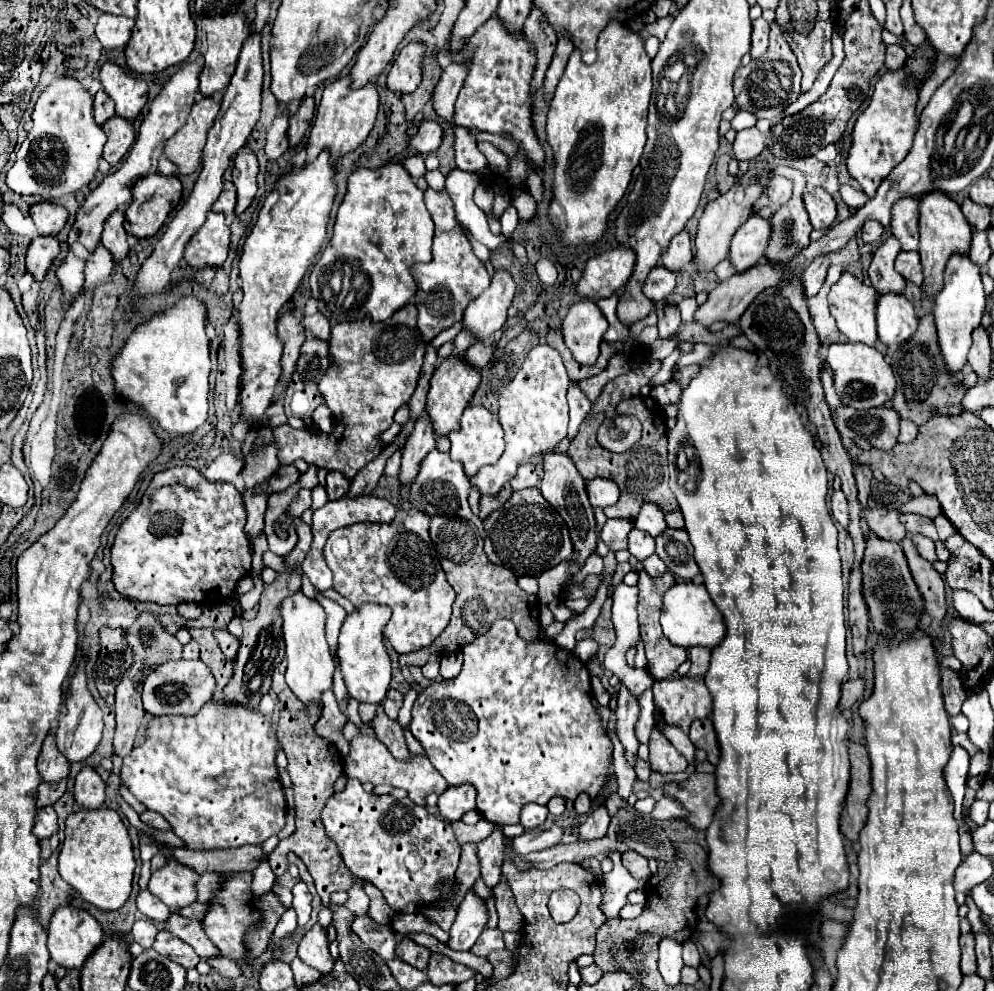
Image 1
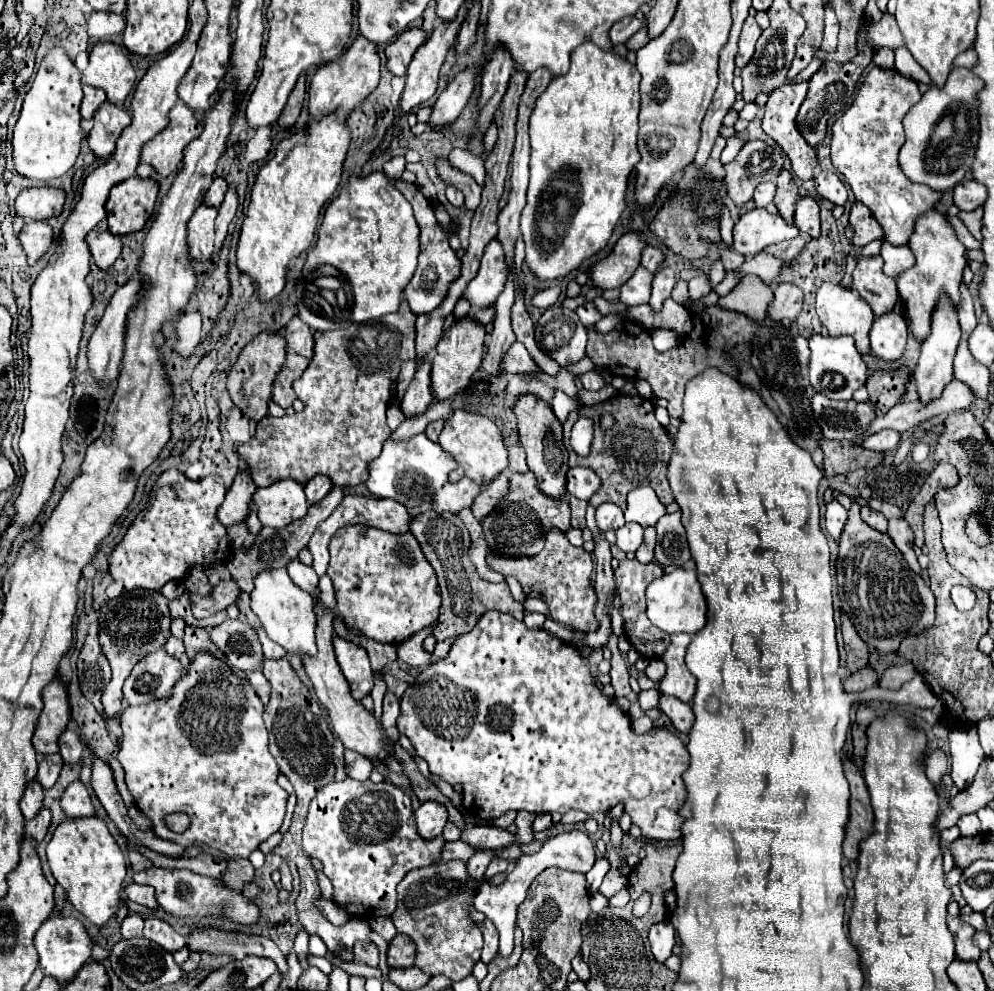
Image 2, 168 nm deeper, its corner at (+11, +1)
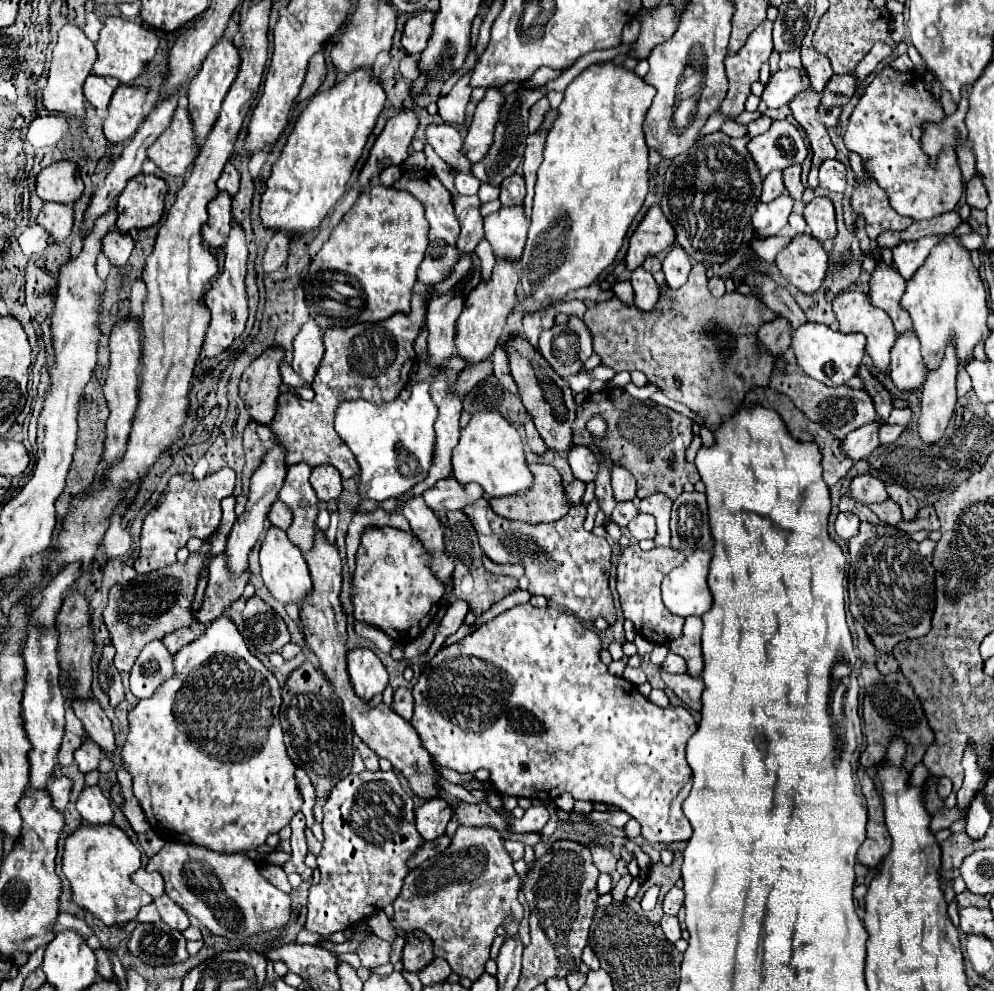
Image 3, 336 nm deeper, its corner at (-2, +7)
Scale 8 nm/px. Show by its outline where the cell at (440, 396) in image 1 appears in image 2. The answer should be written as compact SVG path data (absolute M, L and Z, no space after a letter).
M460 317L454 321L454 325L450 325L448 329L444 329L442 339L438 341L438 345L432 351L432 393L436 399L446 399L446 397L454 397L458 391L462 391L472 373L480 367L482 359L484 359L484 339L486 339L486 329L484 325L472 317Z

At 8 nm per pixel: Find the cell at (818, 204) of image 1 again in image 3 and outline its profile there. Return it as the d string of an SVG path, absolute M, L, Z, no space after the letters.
M815 197L807 203L803 217L811 229L811 235L821 243L831 241L837 235L835 227L835 209L829 197Z

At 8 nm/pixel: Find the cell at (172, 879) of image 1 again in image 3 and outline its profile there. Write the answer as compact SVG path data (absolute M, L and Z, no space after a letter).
M169 841L149 859L147 871L159 871L165 879L165 895L187 915L193 915L211 933L241 941L257 933L283 927L289 921L291 899L259 875L257 863L245 855L221 855L211 849Z

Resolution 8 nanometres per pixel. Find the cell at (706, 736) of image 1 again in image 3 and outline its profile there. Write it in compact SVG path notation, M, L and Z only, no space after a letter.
M661 673L665 685L691 709L691 711L701 711L701 693L703 693L703 681L693 679L687 675L669 675Z

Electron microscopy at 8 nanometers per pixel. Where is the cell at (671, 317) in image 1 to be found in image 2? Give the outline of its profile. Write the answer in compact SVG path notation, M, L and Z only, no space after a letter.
M662 267L658 269L658 273L654 275L654 281L652 281L652 297L650 297L650 307L652 309L660 309L662 303L670 297L672 289L674 289L674 283L676 283L676 275L670 267Z

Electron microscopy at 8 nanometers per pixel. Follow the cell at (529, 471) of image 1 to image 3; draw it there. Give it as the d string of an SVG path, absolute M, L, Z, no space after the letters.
M529 421L529 423L525 425L525 431L527 431L527 449L529 449L531 453L535 453L535 455L543 455L547 449L545 449L543 439L539 437L533 421Z

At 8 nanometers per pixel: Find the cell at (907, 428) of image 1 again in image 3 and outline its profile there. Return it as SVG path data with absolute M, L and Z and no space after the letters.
M883 425L879 439L881 439L881 443L893 443L899 439L901 433L903 433L903 427L899 427L899 425Z

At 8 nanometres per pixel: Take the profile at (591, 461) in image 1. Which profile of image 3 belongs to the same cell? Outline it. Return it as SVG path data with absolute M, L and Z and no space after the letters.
M605 387L593 395L589 395L583 405L577 405L575 419L575 443L591 447L591 435L585 431L585 423L591 415L601 415L609 429L603 441L595 441L595 449L603 453L603 457L613 463L625 467L637 479L637 497L645 499L653 493L665 493L669 499L679 497L683 493L685 483L697 483L699 475L693 463L685 459L687 447L693 441L691 419L675 413L673 409L659 405L651 399L641 401L631 397L627 391L619 387Z

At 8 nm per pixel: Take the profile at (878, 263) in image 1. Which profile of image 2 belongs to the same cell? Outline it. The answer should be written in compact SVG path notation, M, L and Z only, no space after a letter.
M862 257L854 269L852 289L860 293L864 301L872 307L874 315L886 315L898 303L896 279L884 275L882 257Z

